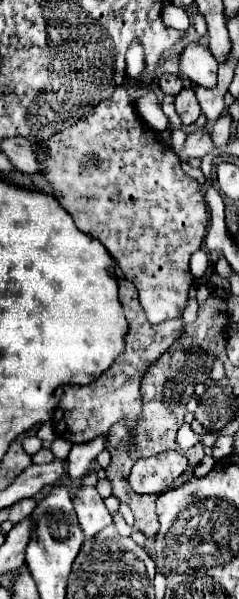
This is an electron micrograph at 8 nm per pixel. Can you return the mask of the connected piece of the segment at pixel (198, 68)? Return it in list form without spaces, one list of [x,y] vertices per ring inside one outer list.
[[[190,43],[180,55],[180,73],[194,81],[196,85],[216,87],[216,71],[218,63],[210,55],[208,47]]]

